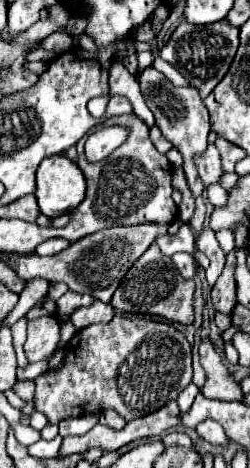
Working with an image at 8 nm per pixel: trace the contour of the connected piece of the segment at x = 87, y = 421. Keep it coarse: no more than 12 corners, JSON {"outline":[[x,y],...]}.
{"outline":[[97,414],[61,420],[59,436],[89,432],[99,422]]}

